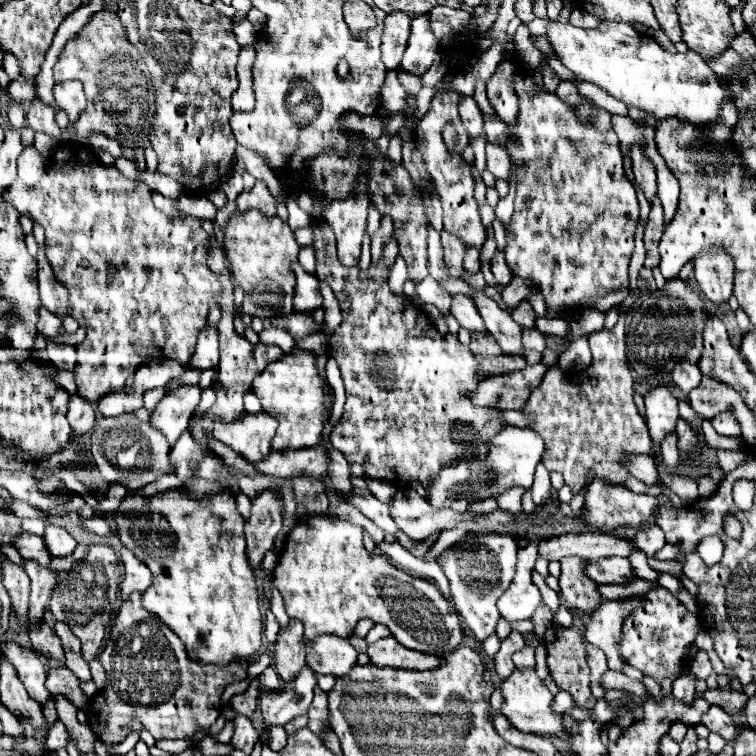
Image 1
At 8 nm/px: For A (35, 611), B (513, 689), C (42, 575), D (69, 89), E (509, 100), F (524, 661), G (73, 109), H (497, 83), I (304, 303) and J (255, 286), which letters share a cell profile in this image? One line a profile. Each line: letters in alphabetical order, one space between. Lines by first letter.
A C
B
D G
E H
F
I
J

